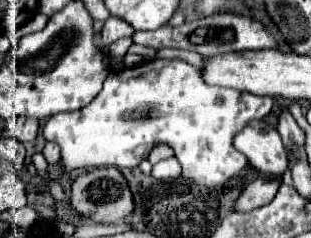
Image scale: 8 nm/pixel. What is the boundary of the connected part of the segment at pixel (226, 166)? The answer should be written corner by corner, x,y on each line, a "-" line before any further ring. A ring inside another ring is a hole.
151,59
135,67
111,69
99,95
77,111
55,113
43,135
61,147
59,171
117,167
135,169
159,143
175,151
183,179
201,187
221,187
245,167
245,157
233,147
233,137
273,107
271,97
253,95
203,81
203,71
181,59

